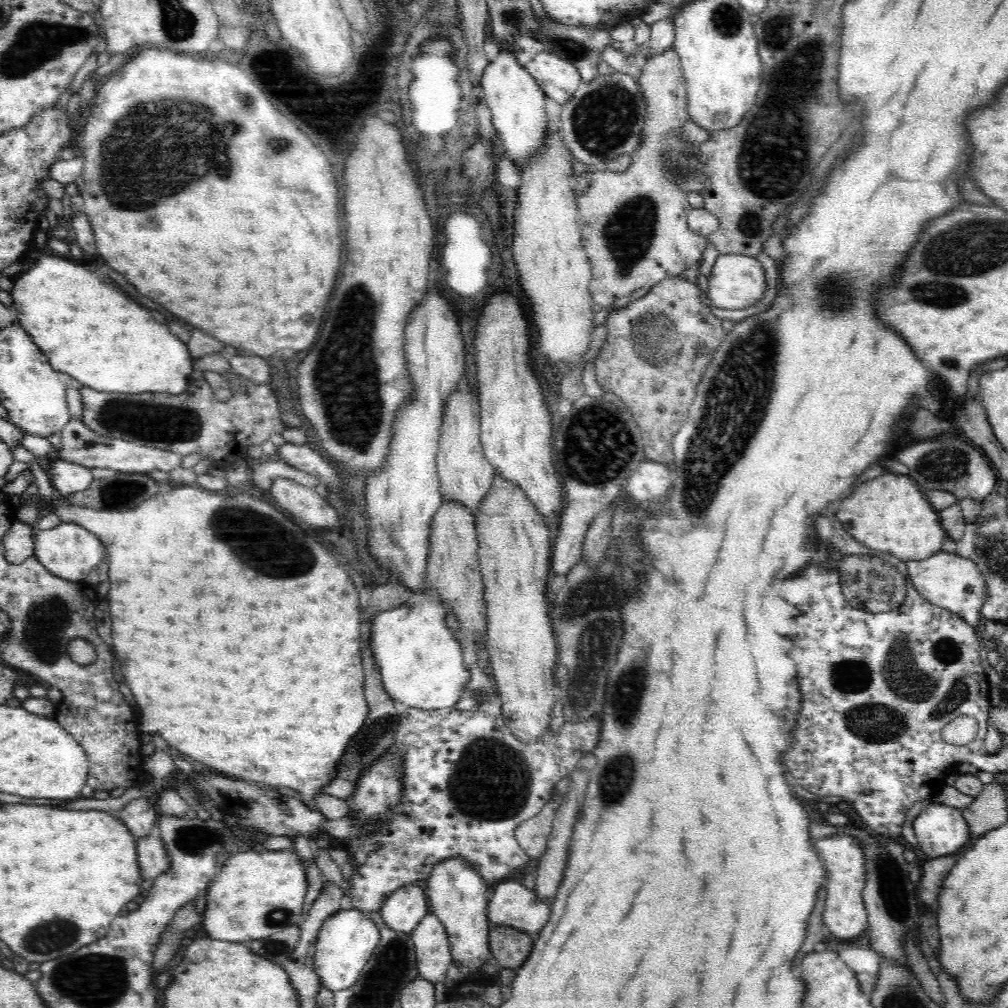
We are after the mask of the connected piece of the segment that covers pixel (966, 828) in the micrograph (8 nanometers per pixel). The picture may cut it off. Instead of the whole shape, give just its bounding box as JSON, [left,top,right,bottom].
[913,802,970,859]

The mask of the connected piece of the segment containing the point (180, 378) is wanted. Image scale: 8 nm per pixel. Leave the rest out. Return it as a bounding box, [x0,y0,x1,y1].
[10,256,196,395]

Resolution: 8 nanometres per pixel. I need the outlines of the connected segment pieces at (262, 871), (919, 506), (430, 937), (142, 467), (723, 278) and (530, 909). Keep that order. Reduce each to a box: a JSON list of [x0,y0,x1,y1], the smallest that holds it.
[[201,848,307,942],[836,474,947,560],[410,911,453,983],[54,418,183,473],[704,254,766,310],[487,878,551,932]]

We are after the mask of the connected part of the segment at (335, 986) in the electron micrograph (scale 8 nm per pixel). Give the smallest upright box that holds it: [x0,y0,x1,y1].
[314,910,380,992]

